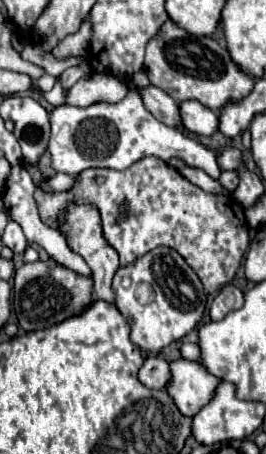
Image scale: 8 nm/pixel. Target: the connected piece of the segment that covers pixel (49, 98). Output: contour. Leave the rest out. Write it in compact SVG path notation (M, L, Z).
M57 81L57 83L53 85L53 89L51 89L51 91L43 93L43 99L45 99L47 103L51 103L51 105L57 105L57 103L65 103L65 95L63 95L63 87L61 87L61 83Z

